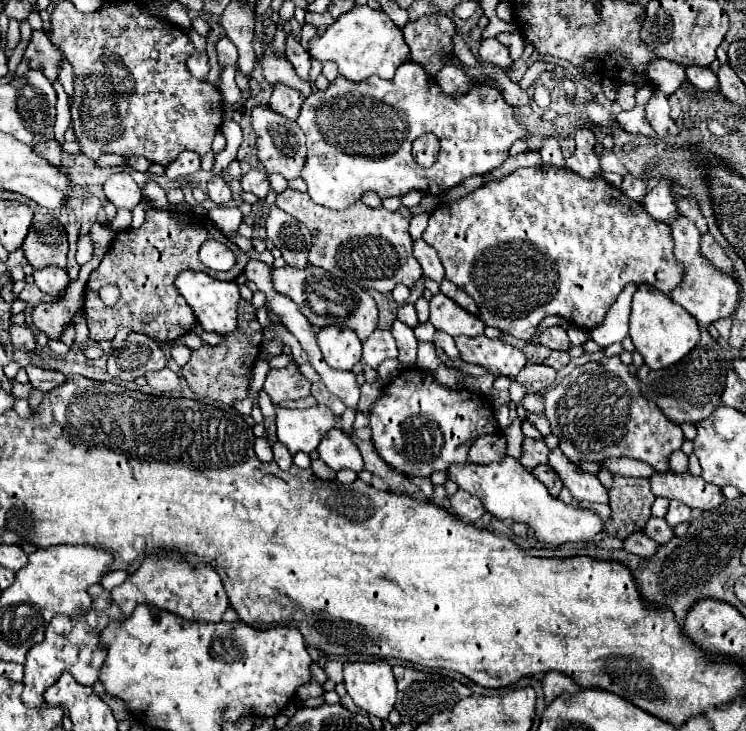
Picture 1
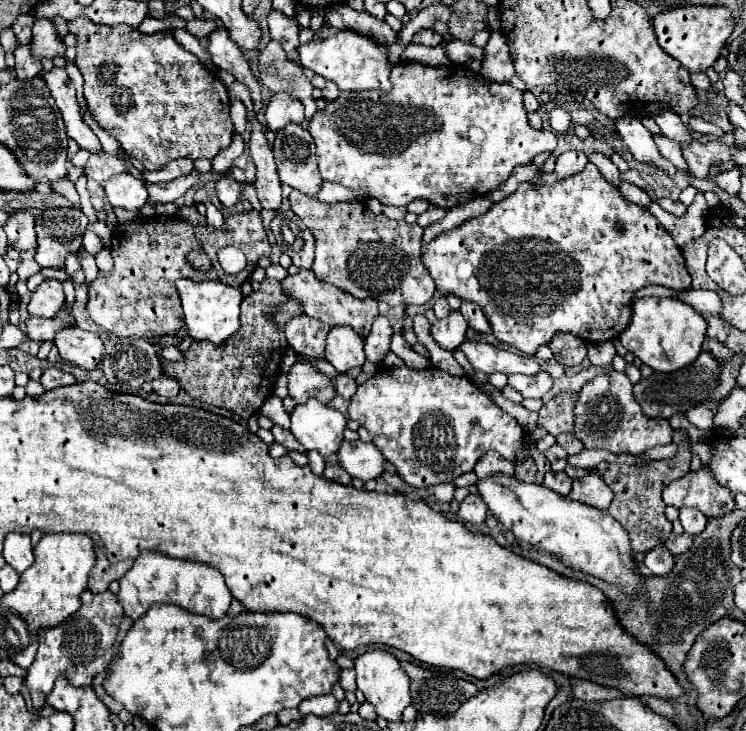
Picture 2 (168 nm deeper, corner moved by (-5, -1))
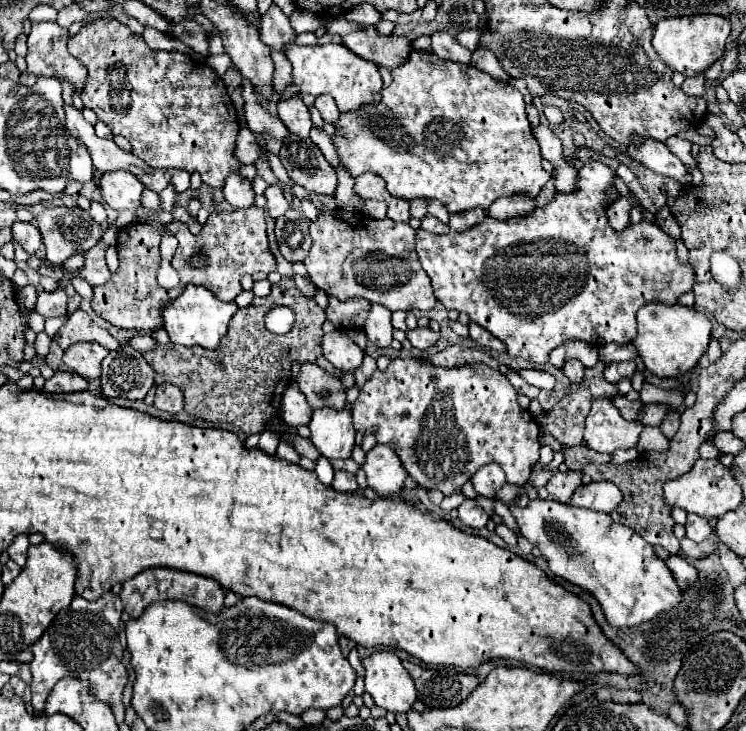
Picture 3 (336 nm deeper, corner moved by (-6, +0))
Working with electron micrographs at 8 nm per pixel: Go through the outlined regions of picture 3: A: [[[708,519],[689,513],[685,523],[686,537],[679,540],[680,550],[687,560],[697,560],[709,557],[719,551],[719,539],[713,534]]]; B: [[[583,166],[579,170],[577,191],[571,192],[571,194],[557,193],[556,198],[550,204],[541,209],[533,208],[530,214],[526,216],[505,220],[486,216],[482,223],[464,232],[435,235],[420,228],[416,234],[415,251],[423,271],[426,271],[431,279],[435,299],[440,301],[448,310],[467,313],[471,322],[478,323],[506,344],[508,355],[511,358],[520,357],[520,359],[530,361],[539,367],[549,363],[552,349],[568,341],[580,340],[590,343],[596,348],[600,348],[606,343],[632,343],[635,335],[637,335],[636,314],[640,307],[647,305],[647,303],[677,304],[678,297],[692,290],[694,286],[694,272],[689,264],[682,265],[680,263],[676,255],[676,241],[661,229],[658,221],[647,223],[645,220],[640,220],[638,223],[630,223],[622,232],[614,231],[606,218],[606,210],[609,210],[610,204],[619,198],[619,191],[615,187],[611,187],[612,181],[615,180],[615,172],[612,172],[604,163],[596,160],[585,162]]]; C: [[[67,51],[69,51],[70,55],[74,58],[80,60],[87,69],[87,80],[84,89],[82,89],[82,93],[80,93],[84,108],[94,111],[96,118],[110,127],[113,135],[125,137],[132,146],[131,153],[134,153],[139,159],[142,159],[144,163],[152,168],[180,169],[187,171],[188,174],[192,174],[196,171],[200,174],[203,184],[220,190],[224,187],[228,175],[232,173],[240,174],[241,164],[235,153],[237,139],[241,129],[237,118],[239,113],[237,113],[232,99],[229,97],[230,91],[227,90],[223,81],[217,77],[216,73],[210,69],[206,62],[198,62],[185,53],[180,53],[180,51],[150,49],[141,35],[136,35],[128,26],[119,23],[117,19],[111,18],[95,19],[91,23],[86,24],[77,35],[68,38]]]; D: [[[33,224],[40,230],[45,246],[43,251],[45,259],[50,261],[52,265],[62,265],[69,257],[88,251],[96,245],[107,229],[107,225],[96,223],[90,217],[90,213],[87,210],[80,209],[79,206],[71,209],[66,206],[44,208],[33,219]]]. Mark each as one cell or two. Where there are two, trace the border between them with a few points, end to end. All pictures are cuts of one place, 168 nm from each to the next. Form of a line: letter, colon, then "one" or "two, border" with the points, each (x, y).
A: two, border (712, 533), (699, 542), (686, 537)
B: one
C: one
D: one

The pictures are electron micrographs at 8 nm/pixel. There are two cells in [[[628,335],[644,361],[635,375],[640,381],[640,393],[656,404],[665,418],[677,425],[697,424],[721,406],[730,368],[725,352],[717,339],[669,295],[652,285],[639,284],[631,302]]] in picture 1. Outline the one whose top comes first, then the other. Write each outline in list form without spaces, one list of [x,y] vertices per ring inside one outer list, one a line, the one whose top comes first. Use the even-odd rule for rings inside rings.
[[[639,284],[631,302],[628,335],[644,364],[657,370],[671,367],[688,355],[700,341],[701,327],[696,318],[677,306],[669,295],[652,285]]]
[[[701,327],[698,345],[675,365],[654,370],[642,364],[642,367],[637,369],[635,377],[640,381],[640,393],[648,401],[656,404],[665,418],[677,425],[700,423],[721,406],[721,396],[730,363],[724,359],[725,352],[716,340],[705,327]]]

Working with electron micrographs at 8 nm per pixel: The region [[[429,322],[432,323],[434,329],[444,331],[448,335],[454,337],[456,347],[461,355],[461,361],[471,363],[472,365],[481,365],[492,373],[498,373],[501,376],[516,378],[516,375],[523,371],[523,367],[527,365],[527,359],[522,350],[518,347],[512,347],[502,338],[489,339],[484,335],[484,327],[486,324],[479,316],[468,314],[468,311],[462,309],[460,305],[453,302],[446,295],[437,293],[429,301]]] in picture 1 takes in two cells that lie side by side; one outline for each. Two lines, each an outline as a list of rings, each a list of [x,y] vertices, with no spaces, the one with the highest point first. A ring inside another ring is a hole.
[[[441,292],[429,301],[429,322],[434,329],[444,331],[454,338],[476,337],[484,334],[484,327],[486,327],[479,316],[468,314],[468,311]]]
[[[481,334],[476,337],[457,336],[454,338],[461,355],[461,361],[472,365],[481,365],[492,373],[516,378],[527,365],[522,350],[512,347],[502,338],[489,339]]]

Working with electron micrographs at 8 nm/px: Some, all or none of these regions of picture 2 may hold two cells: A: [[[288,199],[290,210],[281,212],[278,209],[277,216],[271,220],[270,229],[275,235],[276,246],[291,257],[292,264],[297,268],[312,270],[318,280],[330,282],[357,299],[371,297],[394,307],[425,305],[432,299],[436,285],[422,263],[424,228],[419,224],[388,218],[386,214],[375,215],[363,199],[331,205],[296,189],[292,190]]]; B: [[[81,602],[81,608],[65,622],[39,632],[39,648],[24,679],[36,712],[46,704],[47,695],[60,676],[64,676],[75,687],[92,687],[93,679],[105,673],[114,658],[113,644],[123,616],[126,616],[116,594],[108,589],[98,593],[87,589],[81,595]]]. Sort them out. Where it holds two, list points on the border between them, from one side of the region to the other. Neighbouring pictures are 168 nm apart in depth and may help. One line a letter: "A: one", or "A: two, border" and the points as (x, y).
A: two, border (290, 210), (302, 221), (315, 241), (313, 261), (310, 269)
B: one

